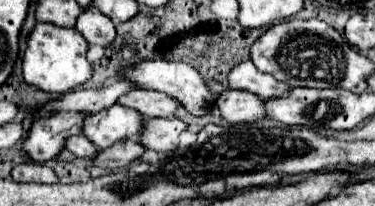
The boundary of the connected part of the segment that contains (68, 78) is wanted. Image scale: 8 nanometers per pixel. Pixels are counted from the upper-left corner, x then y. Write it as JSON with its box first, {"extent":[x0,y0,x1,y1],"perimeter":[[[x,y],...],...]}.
{"extent":[22,22,92,94],"perimeter":[[[38,22],[26,40],[22,76],[28,84],[34,84],[44,92],[66,94],[68,90],[84,84],[92,76],[92,66],[86,60],[86,48],[88,42],[82,38],[82,34],[78,34],[78,30]]]}

